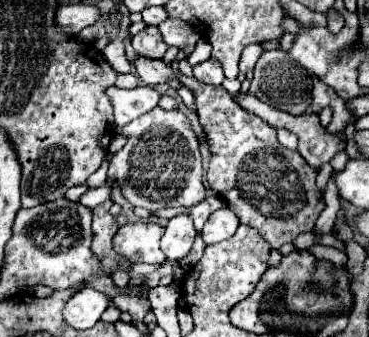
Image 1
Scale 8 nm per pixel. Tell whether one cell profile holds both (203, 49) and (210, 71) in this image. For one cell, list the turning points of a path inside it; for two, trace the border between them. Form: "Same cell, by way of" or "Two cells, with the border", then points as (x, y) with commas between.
Two cells, with the border (194, 67), (212, 58)

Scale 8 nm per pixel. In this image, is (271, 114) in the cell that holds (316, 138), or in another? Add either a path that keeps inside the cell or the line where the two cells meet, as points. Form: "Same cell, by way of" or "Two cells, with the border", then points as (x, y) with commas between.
Same cell, by way of (297, 124)

